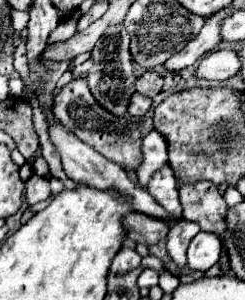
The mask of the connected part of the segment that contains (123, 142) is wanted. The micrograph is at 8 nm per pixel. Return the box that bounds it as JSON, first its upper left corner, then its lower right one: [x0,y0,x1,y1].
[54,78,142,172]

